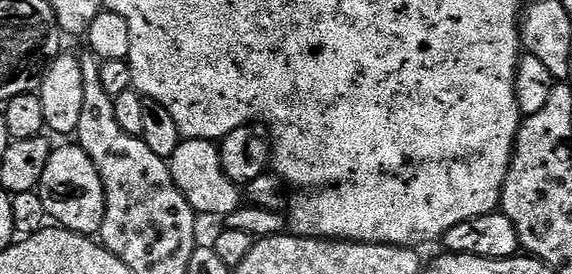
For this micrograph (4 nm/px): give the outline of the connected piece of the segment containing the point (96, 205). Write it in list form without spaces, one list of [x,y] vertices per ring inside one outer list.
[[[57,145],[54,148],[51,159],[47,159],[47,167],[43,170],[43,179],[39,186],[39,192],[43,199],[43,207],[50,218],[53,217],[58,226],[63,229],[70,229],[72,233],[83,233],[86,235],[100,234],[105,218],[105,184],[87,151],[83,151],[80,145]]]

